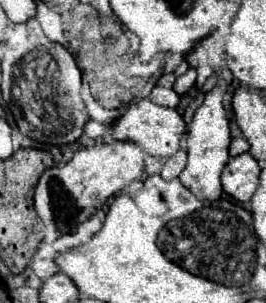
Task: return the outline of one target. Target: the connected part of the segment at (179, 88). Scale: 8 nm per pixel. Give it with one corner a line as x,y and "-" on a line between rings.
189,68
183,76
179,76
179,78
177,78
177,82
175,82
173,90
175,90
177,94
183,94
183,92
185,92
185,90
189,90
193,84
195,84
195,70
193,70
193,68

